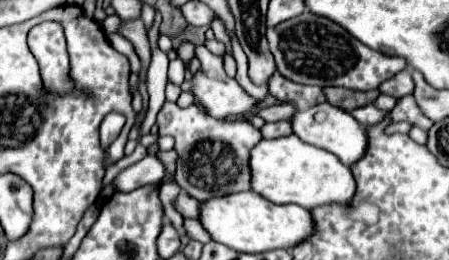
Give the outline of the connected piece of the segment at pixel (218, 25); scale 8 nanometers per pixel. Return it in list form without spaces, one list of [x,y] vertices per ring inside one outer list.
[[[216,18],[211,22],[210,27],[214,31],[215,38],[219,39],[221,42],[223,42],[226,46],[226,54],[231,55],[231,41],[230,37],[227,35],[225,31],[225,26],[223,25],[223,22]]]

